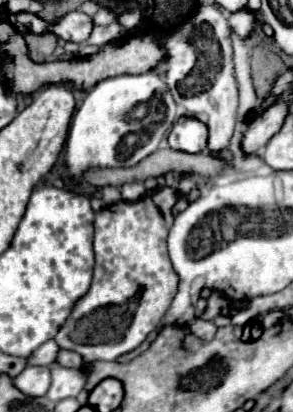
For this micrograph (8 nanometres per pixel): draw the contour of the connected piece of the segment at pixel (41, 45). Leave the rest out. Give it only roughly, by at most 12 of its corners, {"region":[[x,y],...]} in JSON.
{"region":[[25,35],[29,57],[39,63],[53,55],[55,35]]}

